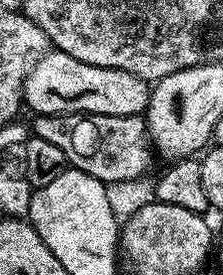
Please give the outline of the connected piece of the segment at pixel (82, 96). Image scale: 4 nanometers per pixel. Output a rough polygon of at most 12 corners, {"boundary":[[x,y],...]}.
{"boundary":[[47,50],[23,104],[41,116],[143,116],[137,74]]}

